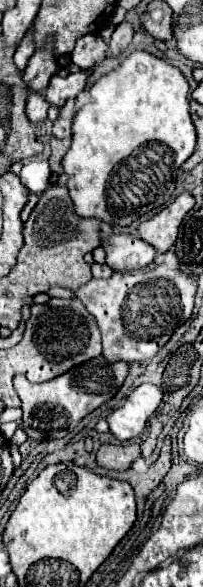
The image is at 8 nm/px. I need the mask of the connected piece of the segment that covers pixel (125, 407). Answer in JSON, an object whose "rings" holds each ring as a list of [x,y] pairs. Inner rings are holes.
{"rings":[[[141,383],[131,391],[125,403],[107,415],[109,431],[119,441],[129,441],[137,437],[143,429],[147,419],[157,411],[159,403],[163,401],[163,389],[153,383]]]}

